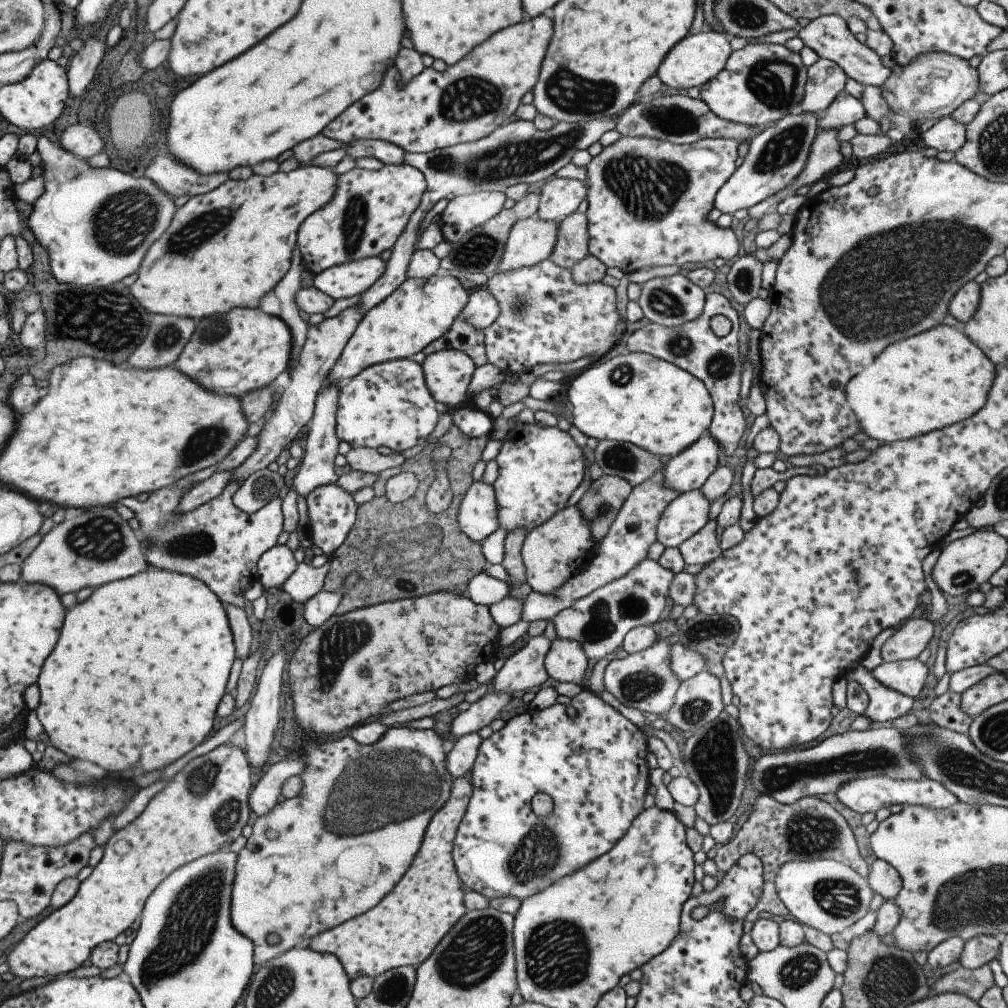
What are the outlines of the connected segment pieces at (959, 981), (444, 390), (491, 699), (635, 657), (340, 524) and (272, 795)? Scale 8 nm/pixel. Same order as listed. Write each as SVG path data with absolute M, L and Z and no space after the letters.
M987 964L976 969L959 966L952 972L943 974L930 986L931 994L959 993L977 1001L988 988L994 985L991 970Z
M443 349L425 355L420 365L425 388L435 402L453 408L469 395L467 386L476 366L467 354L460 350Z
M489 687L481 698L471 703L467 710L453 718L451 728L449 729L452 740L457 740L457 738L461 738L465 734L477 732L483 726L487 726L495 718L495 714L499 710L501 711L501 708L511 698L511 694L507 694L507 692L495 692L495 690Z
M663 638L656 639L649 648L629 654L623 659L609 657L602 677L604 690L623 706L663 716L673 706L675 691L680 683L671 672L669 650L671 644Z
M335 483L313 488L304 499L308 518L307 530L311 544L320 548L323 555L329 558L355 524L357 504L353 501L351 494L339 488Z
M285 758L272 766L265 766L263 776L261 776L251 788L248 796L248 806L250 812L255 816L265 816L274 807L281 792L281 784L303 772L305 762L301 758Z

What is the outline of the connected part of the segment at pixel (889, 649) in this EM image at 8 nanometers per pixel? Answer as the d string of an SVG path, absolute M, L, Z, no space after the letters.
M907 618L880 646L882 662L916 659L933 636L933 624L925 618Z

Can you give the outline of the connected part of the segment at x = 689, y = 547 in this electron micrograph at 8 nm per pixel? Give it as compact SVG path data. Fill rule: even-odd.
M716 519L708 520L693 536L678 546L685 564L707 564L721 556L715 526Z

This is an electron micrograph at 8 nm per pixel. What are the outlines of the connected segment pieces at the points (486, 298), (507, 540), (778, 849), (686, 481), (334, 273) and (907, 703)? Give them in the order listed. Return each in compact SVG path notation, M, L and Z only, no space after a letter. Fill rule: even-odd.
M483 288L470 292L460 315L469 326L484 329L499 316L499 306L495 302L495 297Z
M515 528L506 532L503 543L503 560L501 566L509 576L509 586L520 585L525 581L525 571L520 554L520 548L525 538L523 528Z
M757 796L751 806L748 818L735 832L735 836L732 836L726 843L716 846L712 861L717 870L727 872L744 854L755 854L762 866L761 896L744 918L751 923L758 919L757 916L761 912L781 916L788 913L777 896L773 882L775 872L779 870L781 864L787 864L793 859L821 859L821 856L827 856L829 859L846 864L863 878L866 878L868 874L868 866L859 855L855 838L841 813L836 812L829 803L817 799L815 796L800 798L789 804L779 804L771 796ZM825 838L827 838L827 844L825 844Z
M707 431L691 446L664 460L663 486L679 493L699 489L717 466L719 444Z
M379 256L347 261L314 275L312 286L333 300L353 298L365 292L385 272L385 263Z
M861 664L854 665L844 676L858 682L867 693L868 703L862 715L871 720L872 726L889 725L913 706L911 697L883 686Z

